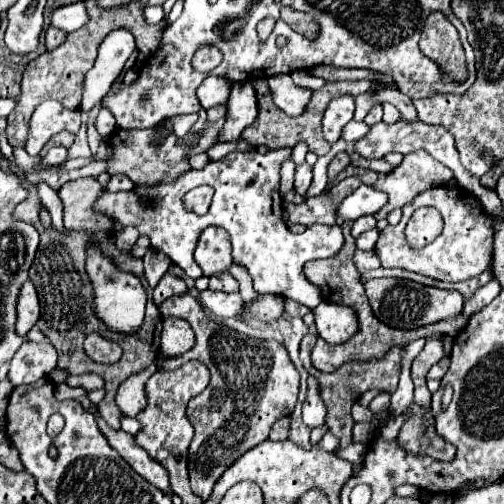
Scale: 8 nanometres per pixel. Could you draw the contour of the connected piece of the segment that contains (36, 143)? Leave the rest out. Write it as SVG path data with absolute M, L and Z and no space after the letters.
M44 101L32 113L32 129L28 133L24 149L28 155L38 155L54 133L60 131L78 133L78 129L80 129L78 109L66 109L56 101Z

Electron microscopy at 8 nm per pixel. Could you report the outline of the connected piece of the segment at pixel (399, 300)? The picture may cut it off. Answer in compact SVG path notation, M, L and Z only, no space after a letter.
M368 279L364 283L368 303L372 307L372 313L390 327L400 329L416 329L426 323L436 323L446 317L456 317L462 313L464 301L458 291L444 291L434 287L424 287L414 281L404 279Z

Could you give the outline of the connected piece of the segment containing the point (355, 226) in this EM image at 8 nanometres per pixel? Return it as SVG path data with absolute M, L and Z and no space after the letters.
M364 215L364 217L356 219L356 223L352 223L352 235L358 237L358 235L362 235L364 231L368 231L368 229L372 229L372 227L376 227L374 215Z

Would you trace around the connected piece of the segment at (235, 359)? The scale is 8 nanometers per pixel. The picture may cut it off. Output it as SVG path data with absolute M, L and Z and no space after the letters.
M192 295L168 299L160 305L162 315L180 315L196 329L196 345L180 357L165 359L162 369L176 369L185 360L198 359L210 371L208 387L190 399L186 415L194 427L194 437L188 447L188 471L192 491L208 499L216 479L224 469L244 455L248 449L268 439L274 421L288 417L294 411L300 387L300 375L280 341L264 341L236 333L226 325L216 325L206 317L204 309Z

